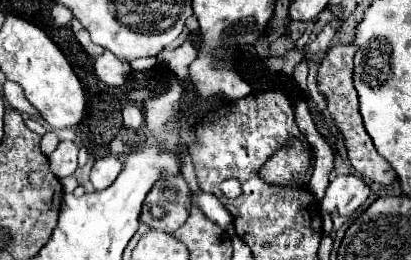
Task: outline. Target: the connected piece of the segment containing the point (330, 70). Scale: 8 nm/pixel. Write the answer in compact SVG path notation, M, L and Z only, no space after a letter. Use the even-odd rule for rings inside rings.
M337 43L325 53L325 57L321 59L319 71L317 71L317 89L319 89L321 95L325 95L327 111L331 115L331 119L335 121L339 133L345 139L347 157L349 157L349 163L353 165L353 169L369 181L389 185L389 183L395 181L395 171L377 153L377 149L373 149L373 141L369 141L369 135L367 135L367 131L363 127L363 121L361 121L361 115L359 115L357 91L353 87L353 55L355 55L355 49L357 49L357 45L353 45L353 43Z

